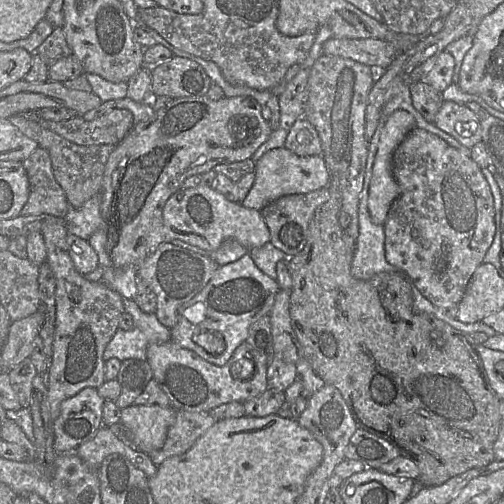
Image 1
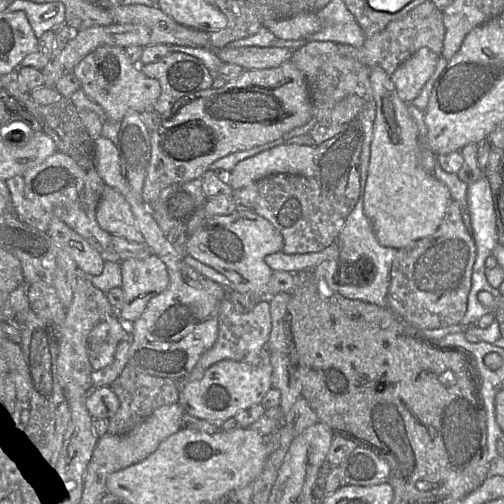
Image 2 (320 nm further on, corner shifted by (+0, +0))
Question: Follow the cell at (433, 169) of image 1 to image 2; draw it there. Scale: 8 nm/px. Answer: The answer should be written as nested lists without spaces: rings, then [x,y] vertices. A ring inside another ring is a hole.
[[[452,200],[445,211],[442,223],[432,235],[398,249],[391,267],[388,308],[407,324],[420,329],[439,329],[460,324],[467,310],[476,255],[474,238],[463,222],[457,202]]]

